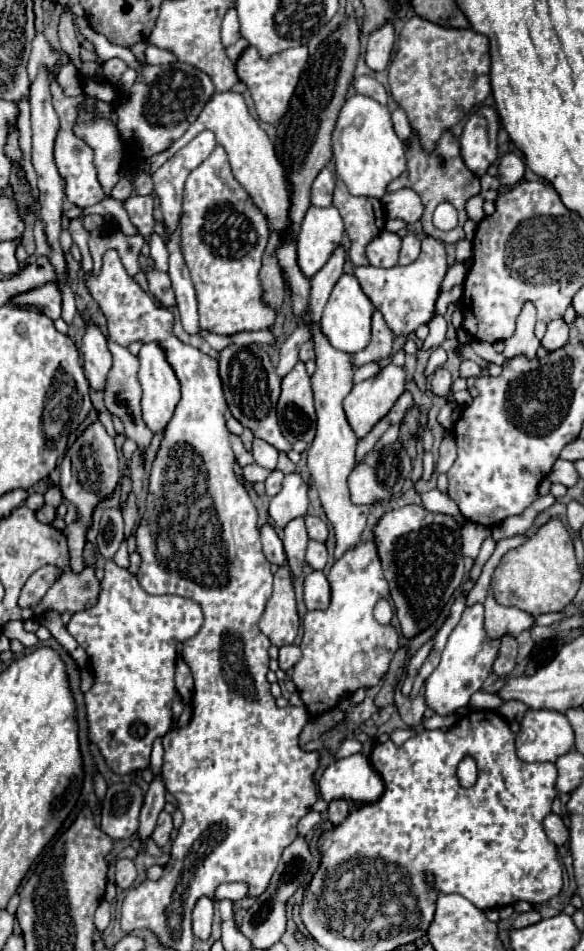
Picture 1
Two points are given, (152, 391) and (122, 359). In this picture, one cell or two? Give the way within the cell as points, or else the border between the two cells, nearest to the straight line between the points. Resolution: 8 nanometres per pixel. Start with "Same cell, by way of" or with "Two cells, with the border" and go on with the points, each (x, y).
Two cells, with the border (138, 357), (140, 361), (138, 380), (143, 392), (141, 401), (142, 416), (147, 427), (154, 434)

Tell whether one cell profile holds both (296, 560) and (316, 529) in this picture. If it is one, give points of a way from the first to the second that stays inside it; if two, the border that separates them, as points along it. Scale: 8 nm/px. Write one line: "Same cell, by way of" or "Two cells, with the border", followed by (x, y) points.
Two cells, with the border (304, 516), (306, 534), (309, 536), (310, 540)

